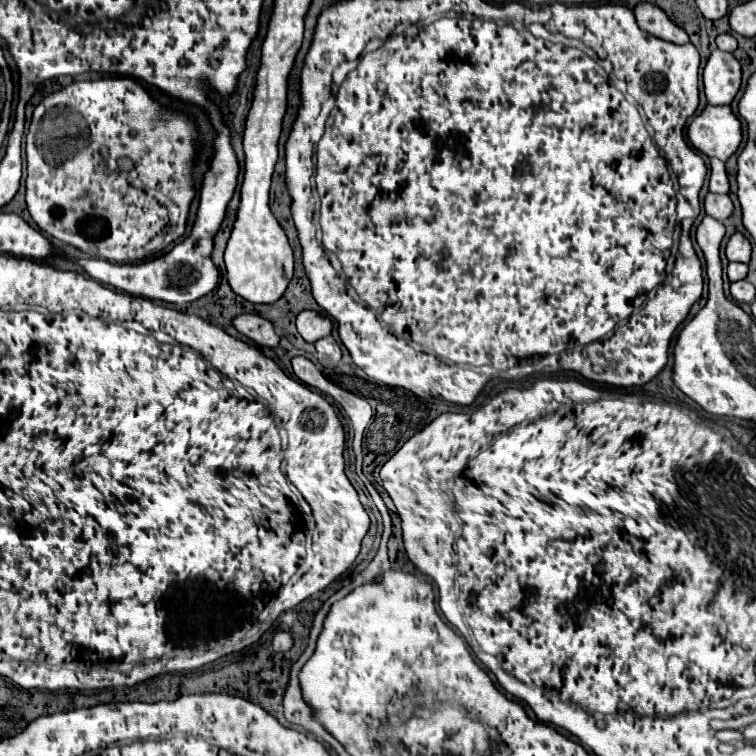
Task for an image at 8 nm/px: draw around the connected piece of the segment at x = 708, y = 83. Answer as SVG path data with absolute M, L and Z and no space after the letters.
M716 50L706 62L702 78L704 78L704 92L708 104L714 106L730 104L736 92L740 90L740 82L742 82L740 62L730 52Z

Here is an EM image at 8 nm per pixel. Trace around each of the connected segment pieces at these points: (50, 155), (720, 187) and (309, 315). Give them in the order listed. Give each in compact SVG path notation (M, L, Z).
M122 76L122 78L102 78L92 82L74 82L58 92L52 92L46 96L32 114L30 130L26 136L26 158L28 158L28 178L26 178L26 204L32 220L46 228L46 232L52 238L58 238L88 256L114 260L114 262L132 262L140 258L150 258L162 252L166 246L170 246L174 240L178 240L186 232L186 222L190 214L190 202L194 200L194 160L198 156L198 150L202 146L198 128L194 120L178 110L172 110L168 106L162 106L156 102L148 90L134 78Z
M712 158L710 160L710 192L716 194L728 194L728 176L726 176L726 168L724 162Z
M302 310L296 316L296 328L306 342L316 342L332 332L332 322L328 316L322 316L314 310Z

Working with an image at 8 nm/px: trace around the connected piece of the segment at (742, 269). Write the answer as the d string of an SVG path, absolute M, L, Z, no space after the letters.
M730 262L728 268L726 268L726 274L730 278L730 282L736 282L736 280L744 280L746 274L748 274L748 264L740 264L740 262Z

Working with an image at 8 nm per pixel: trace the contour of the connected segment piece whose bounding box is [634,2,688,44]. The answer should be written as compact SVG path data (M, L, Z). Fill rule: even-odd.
M640 2L634 6L634 16L638 20L638 26L662 40L674 42L674 44L684 44L688 42L688 34L676 26L662 8L658 8L652 2Z

